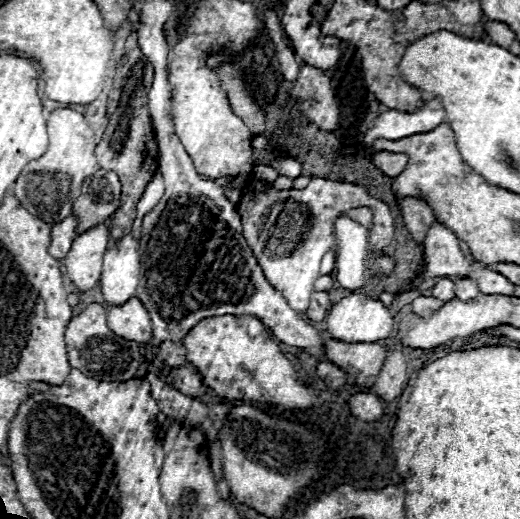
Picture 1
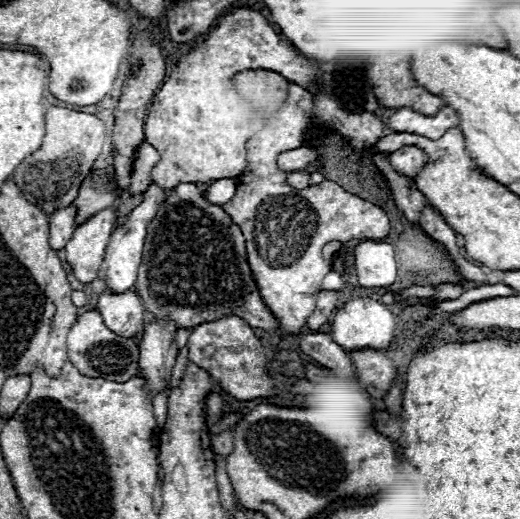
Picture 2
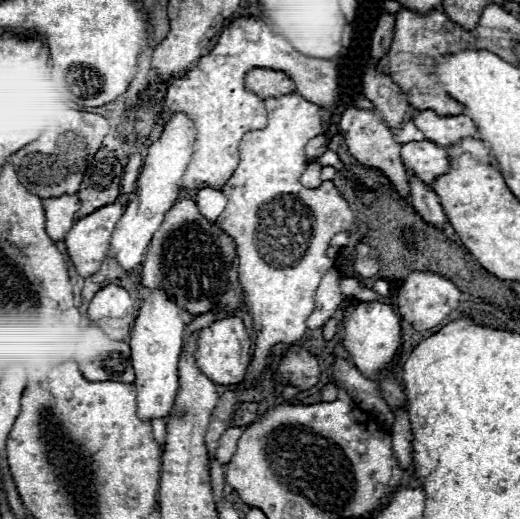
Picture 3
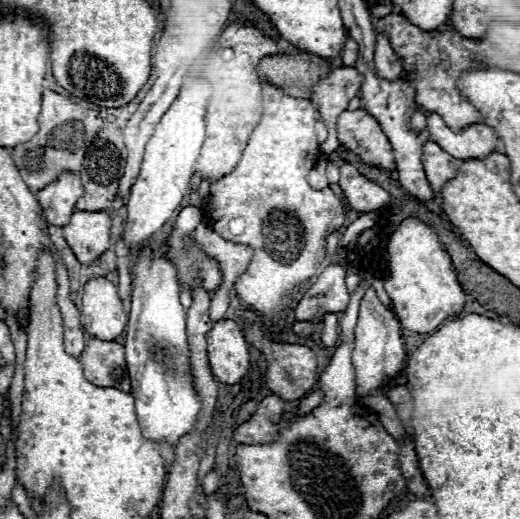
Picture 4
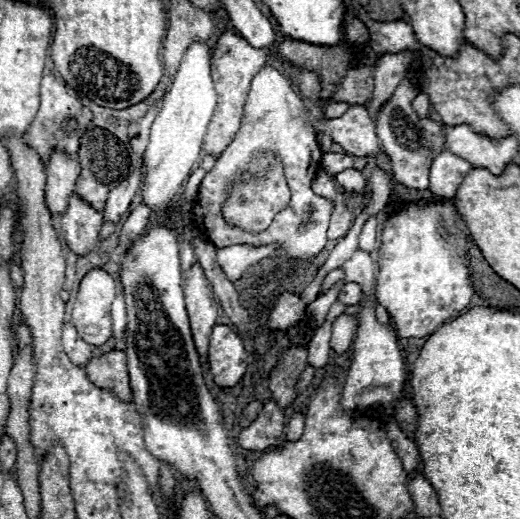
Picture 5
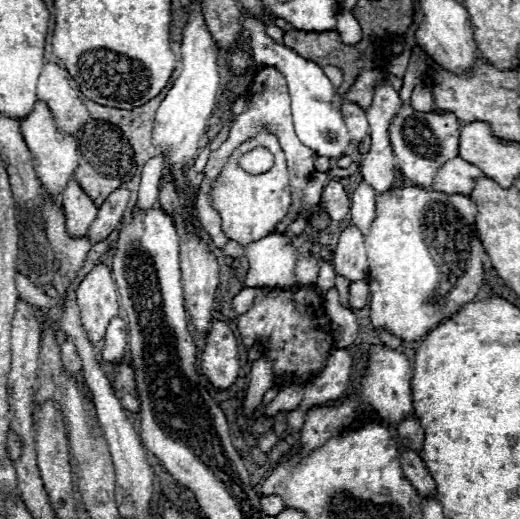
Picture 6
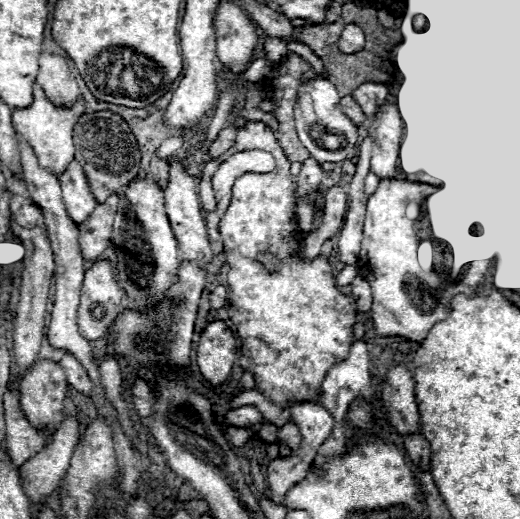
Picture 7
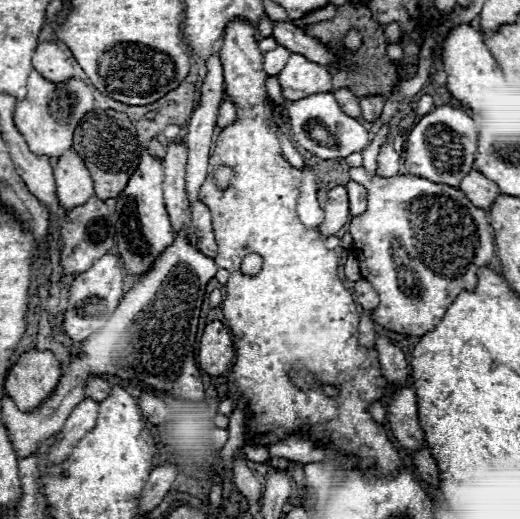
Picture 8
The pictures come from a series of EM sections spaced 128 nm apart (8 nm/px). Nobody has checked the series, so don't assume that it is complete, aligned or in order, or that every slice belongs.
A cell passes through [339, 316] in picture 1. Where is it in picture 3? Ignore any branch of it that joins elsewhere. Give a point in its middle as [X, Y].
[372, 332]

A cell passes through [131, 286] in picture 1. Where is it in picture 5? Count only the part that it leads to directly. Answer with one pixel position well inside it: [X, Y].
[177, 134]

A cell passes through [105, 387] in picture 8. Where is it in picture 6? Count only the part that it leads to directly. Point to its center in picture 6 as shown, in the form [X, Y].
[72, 363]

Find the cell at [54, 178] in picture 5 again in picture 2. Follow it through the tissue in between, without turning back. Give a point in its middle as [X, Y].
[63, 222]

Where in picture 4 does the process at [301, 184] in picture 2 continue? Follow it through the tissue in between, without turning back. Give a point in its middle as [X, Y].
[317, 180]

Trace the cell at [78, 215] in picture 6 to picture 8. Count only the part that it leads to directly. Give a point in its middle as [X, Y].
[74, 185]

